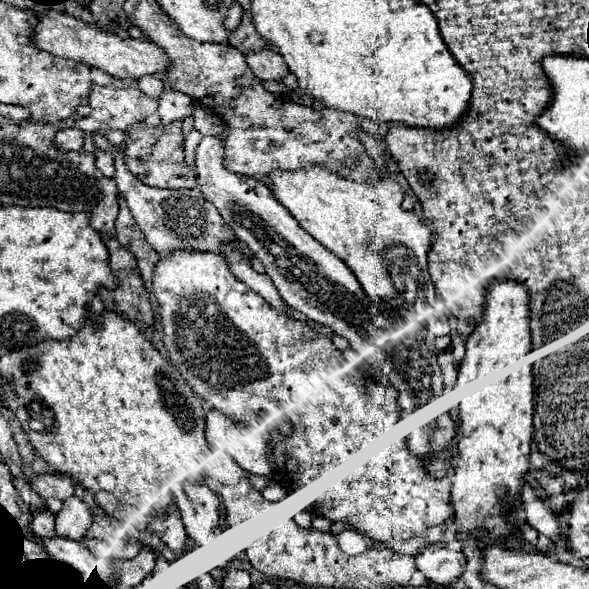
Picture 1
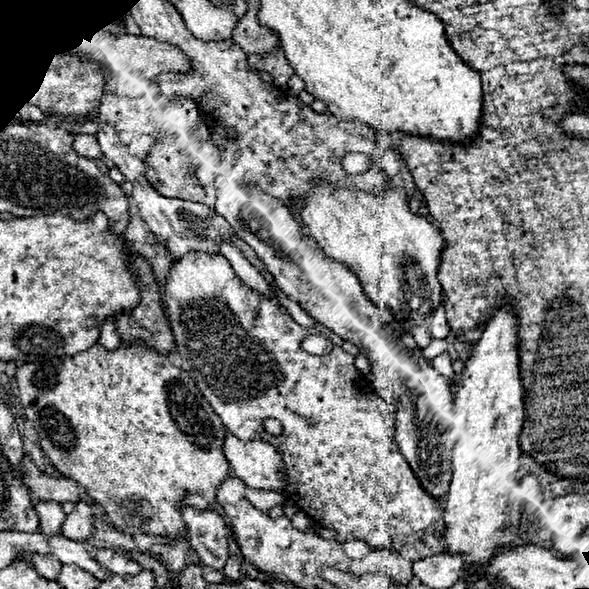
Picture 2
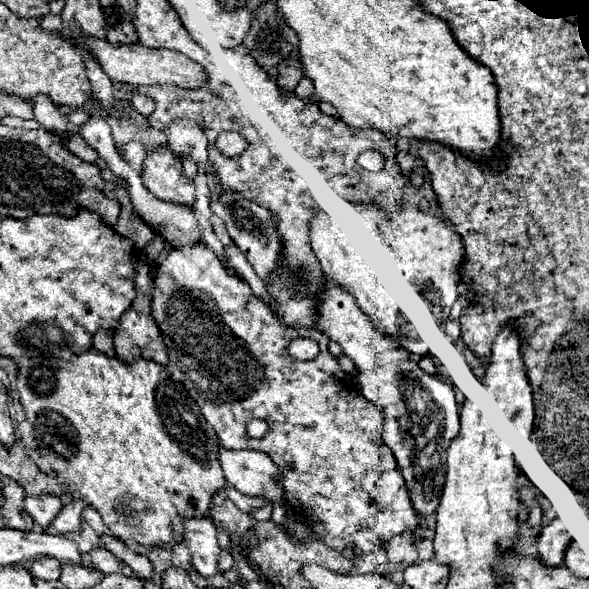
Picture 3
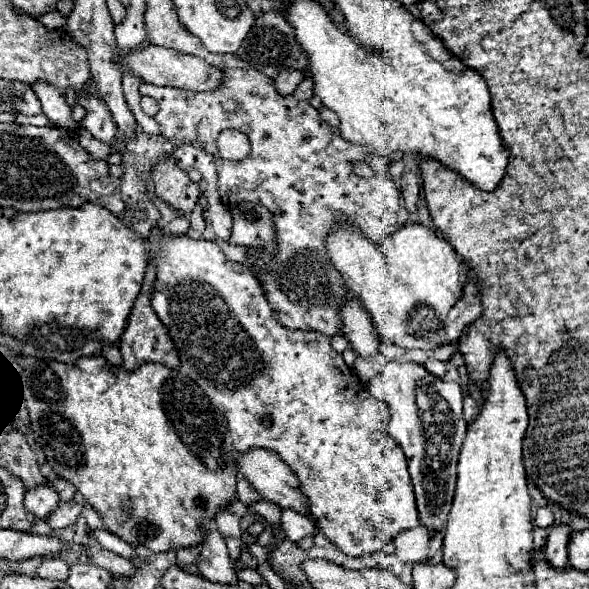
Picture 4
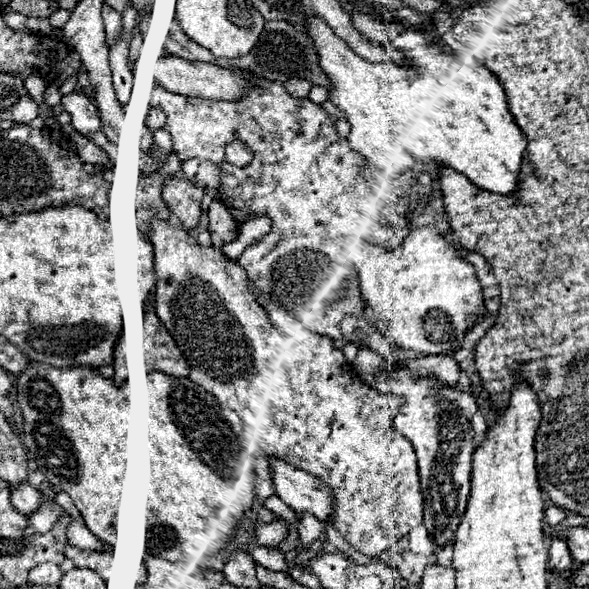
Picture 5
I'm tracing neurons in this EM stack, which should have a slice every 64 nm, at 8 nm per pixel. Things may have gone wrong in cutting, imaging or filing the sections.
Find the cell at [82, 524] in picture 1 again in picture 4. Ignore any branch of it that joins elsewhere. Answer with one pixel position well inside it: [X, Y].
[68, 512]

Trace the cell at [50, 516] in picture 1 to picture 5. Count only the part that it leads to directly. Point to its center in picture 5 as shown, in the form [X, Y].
[24, 497]

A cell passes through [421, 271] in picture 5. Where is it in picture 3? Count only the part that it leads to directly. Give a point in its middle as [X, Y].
[403, 259]

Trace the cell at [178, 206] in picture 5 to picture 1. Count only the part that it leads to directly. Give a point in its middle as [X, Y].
[156, 154]

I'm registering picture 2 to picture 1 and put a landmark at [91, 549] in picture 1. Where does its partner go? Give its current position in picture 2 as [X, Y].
[100, 552]

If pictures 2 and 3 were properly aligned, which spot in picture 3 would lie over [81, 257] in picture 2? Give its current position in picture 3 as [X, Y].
[73, 257]

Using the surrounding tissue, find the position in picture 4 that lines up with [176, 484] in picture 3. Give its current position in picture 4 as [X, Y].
[182, 480]

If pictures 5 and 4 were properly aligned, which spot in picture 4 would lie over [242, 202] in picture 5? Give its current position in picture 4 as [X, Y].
[237, 197]

